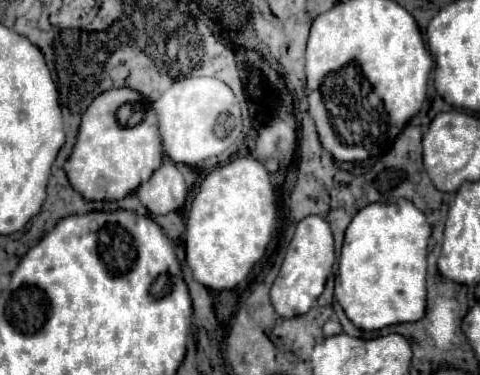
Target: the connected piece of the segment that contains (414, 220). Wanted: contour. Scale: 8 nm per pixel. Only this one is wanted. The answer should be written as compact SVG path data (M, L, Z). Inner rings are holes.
M406 199L398 203L372 203L356 213L346 229L340 252L336 299L358 329L378 331L424 317L430 233L432 227L424 213Z

